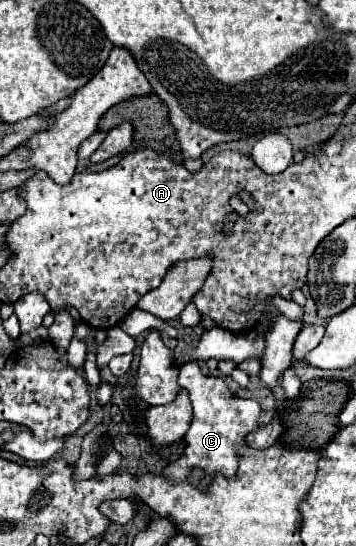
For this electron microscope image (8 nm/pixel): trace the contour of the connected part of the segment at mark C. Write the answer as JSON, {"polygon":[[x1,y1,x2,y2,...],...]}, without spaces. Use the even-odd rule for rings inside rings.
{"polygon":[[187,362,181,366,179,384,187,388,191,404,193,404,193,420,185,434,185,452,177,462,171,462,165,466,163,474,171,480,183,480,187,472,193,470,193,466,201,466,207,472,207,480,201,482,201,488,207,486,209,478,213,474,225,474,233,476,237,470,237,456,233,452,233,446,245,444,245,434,257,428,257,416,261,412,259,404,255,400,241,400,233,394,229,394,227,384,221,378,205,376,197,362]]}

